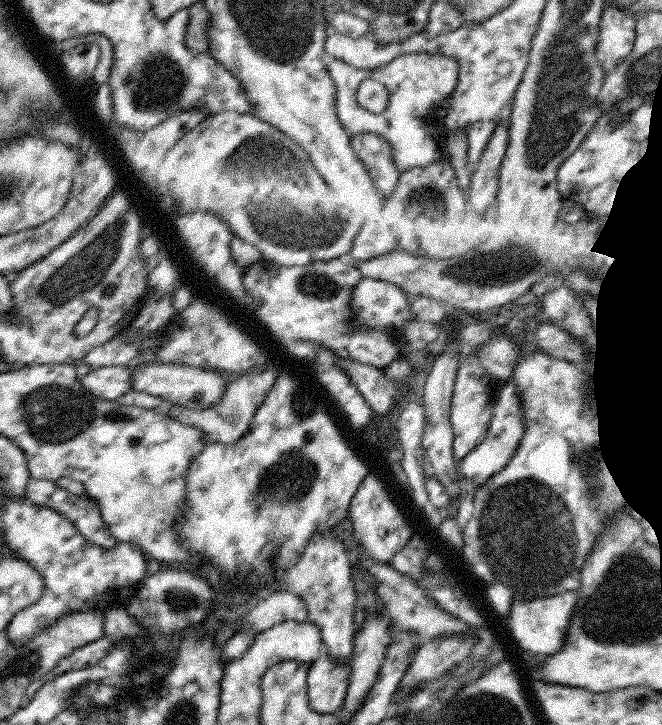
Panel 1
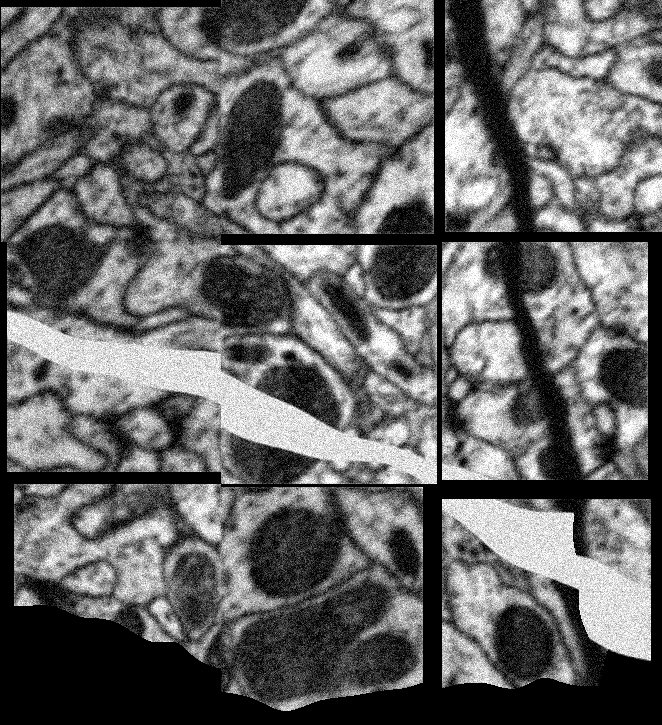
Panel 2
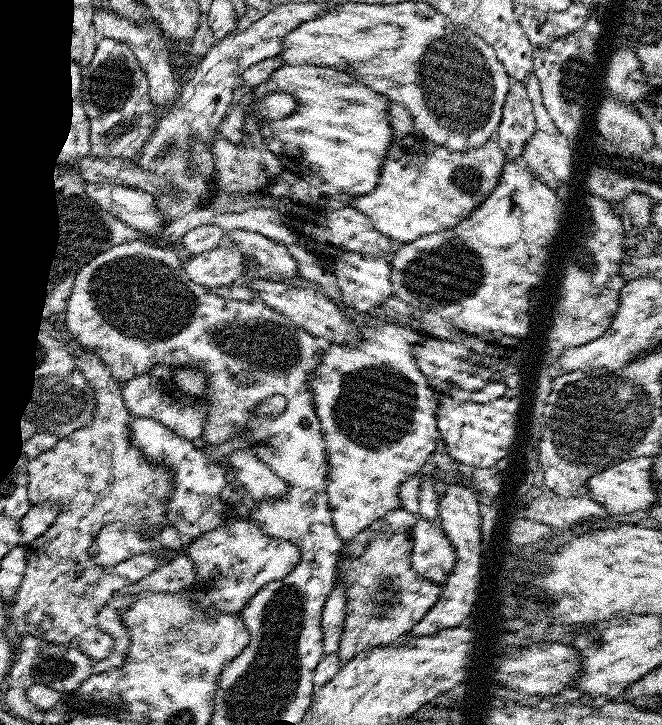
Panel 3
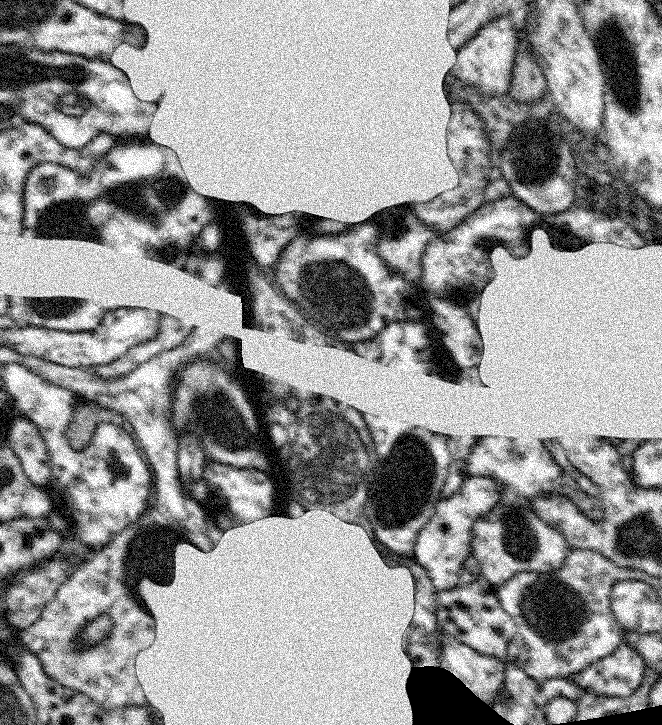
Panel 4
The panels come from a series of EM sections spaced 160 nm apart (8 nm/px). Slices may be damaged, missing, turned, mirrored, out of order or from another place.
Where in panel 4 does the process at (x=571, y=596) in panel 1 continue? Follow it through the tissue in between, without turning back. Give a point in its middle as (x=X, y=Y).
(x=486, y=63)

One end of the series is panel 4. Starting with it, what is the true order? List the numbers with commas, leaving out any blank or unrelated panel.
4, 1, 3, 2

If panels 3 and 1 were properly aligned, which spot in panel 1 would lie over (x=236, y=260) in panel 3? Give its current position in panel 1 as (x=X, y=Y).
(x=150, y=366)

